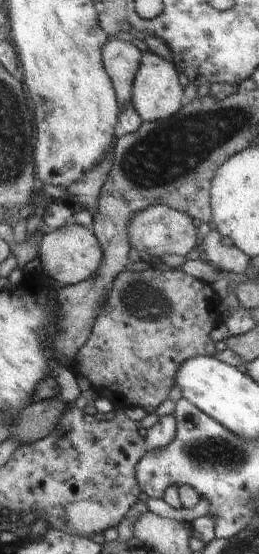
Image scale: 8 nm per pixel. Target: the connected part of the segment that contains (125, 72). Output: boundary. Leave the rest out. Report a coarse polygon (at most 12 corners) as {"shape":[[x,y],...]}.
{"shape":[[108,39],[101,49],[119,110],[131,102],[142,51]]}

